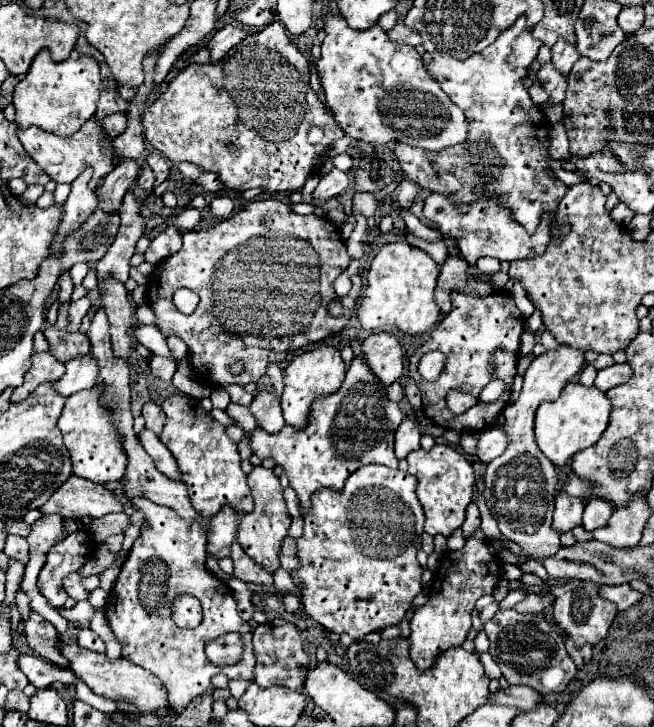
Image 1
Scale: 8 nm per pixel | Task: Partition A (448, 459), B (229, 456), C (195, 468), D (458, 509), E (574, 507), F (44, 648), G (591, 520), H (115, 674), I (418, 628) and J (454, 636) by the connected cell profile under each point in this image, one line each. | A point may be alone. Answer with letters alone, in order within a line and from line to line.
A D
B C
E
F
G
H
I J

